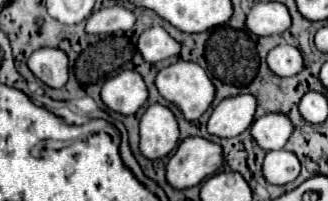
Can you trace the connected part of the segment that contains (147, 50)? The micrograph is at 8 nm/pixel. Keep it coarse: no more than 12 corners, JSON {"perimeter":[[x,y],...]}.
{"perimeter":[[163,26],[139,36],[137,50],[147,62],[181,52]]}

